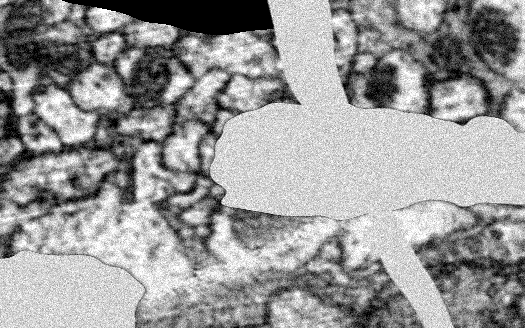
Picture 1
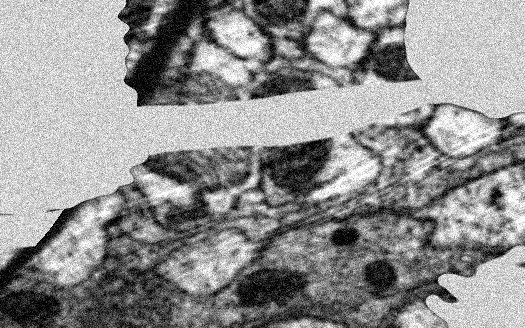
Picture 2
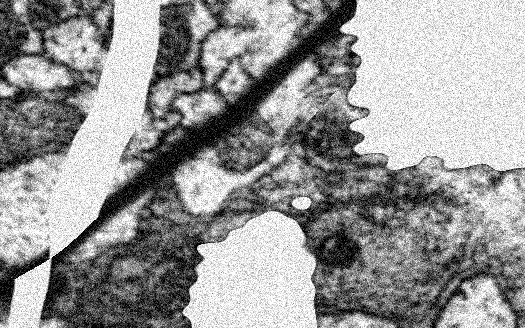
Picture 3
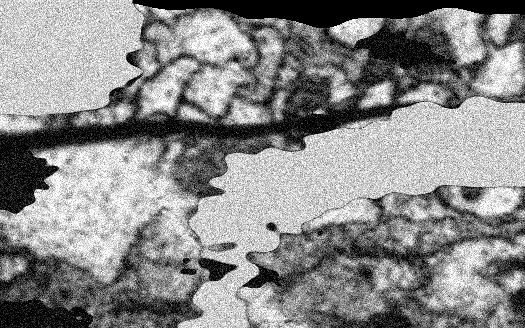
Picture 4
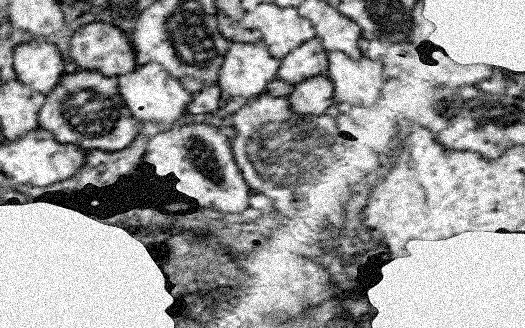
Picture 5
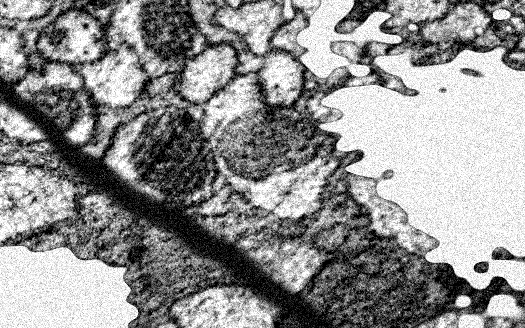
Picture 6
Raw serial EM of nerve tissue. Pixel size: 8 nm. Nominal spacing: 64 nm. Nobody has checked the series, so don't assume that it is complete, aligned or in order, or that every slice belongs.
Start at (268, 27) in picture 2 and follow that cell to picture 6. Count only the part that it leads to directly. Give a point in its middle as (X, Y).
(155, 21)

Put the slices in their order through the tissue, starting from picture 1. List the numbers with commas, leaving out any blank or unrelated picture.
1, 4, 5, 2, 6, 3

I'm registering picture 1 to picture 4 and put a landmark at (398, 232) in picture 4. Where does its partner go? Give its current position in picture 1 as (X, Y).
(504, 238)

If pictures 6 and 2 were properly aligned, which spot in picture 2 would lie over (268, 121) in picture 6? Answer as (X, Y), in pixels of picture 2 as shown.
(186, 81)

